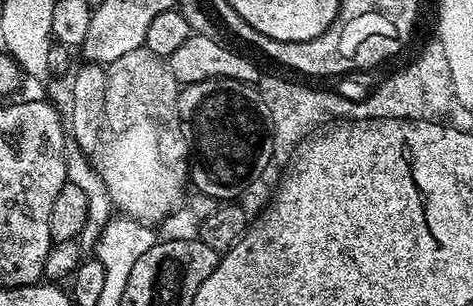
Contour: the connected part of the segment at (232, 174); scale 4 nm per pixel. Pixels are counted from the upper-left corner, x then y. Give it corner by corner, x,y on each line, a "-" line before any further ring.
212,78
181,86
177,117
189,125
192,154
187,174
191,182
193,178
195,190
218,200
240,199
273,148
271,116
256,85

